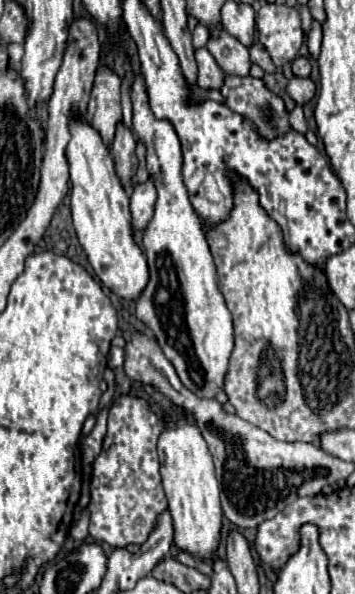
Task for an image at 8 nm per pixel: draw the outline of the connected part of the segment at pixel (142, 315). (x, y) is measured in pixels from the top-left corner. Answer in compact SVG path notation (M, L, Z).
M141 73L133 75L131 101L133 135L147 147L147 171L157 189L155 213L143 235L149 283L135 301L135 317L155 335L181 383L197 397L215 397L223 391L223 379L233 351L231 313L217 289L217 271L201 219L183 185L183 153L179 137L169 121L157 119L151 113L147 85Z

